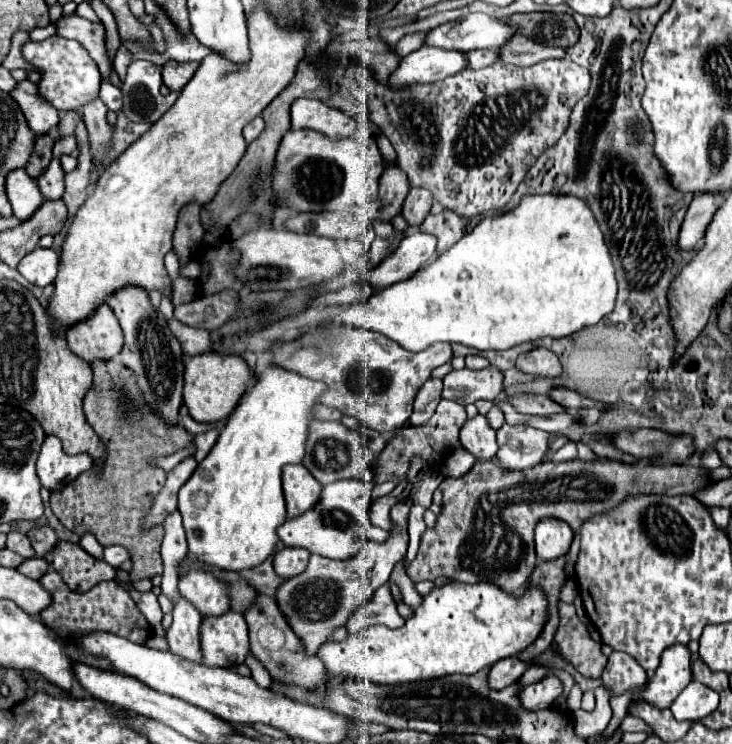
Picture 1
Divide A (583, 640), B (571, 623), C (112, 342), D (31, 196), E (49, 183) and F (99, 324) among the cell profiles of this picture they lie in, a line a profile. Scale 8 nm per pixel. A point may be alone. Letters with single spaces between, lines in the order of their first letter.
A B
C F
D
E

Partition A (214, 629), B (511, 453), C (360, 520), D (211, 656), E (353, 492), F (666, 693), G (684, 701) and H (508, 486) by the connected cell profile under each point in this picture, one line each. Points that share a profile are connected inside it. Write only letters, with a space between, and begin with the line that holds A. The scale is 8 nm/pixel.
A D
B
C E
F
G
H

